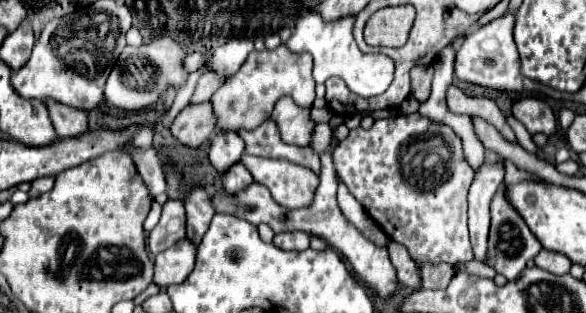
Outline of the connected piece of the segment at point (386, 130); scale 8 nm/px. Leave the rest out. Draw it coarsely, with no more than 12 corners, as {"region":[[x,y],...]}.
{"region":[[421,113],[351,129],[339,179],[415,261],[471,261],[463,141]]}

